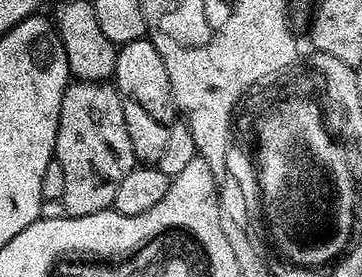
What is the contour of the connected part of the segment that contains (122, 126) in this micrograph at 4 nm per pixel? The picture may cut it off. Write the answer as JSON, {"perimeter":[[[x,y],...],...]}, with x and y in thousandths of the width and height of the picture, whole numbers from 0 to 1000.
{"perimeter":[[[260,289],[191,300],[166,386],[149,570],[171,599],[171,643],[182,643],[171,733],[185,776],[271,773],[309,751],[337,643],[378,603],[381,581],[370,527],[359,527],[331,343],[307,300]]]}

